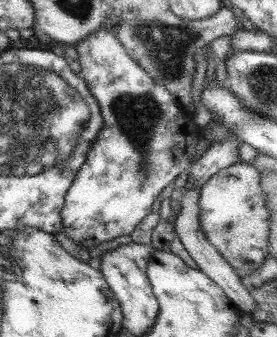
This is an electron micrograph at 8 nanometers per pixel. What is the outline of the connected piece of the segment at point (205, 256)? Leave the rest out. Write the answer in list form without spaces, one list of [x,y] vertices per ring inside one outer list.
[[[192,186],[188,190],[183,190],[180,197],[180,210],[174,221],[173,227],[175,234],[178,236],[181,245],[184,247],[186,254],[192,259],[192,262],[196,264],[198,270],[200,270],[206,277],[209,277],[220,289],[224,292],[224,295],[230,299],[233,306],[243,315],[251,316],[251,312],[255,308],[256,302],[254,298],[250,296],[250,292],[242,286],[240,282],[240,276],[230,267],[230,264],[220,255],[218,251],[214,249],[206,241],[204,234],[200,231],[198,223],[198,197],[200,195],[200,188],[198,186]]]

